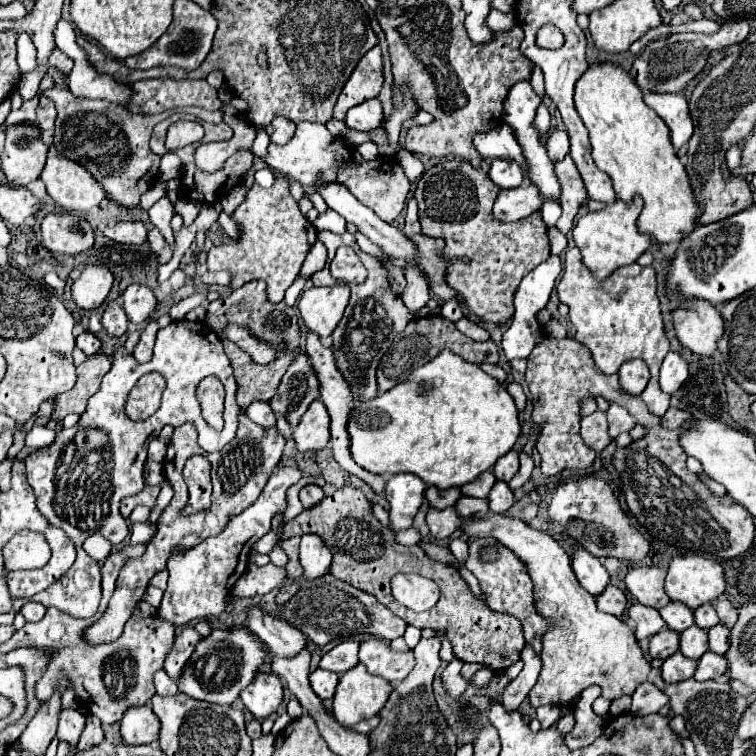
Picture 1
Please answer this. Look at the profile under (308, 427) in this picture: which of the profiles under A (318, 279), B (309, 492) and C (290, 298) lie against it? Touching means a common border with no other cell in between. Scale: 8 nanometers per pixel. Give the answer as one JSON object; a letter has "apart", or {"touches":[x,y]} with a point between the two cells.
{"A":"apart","B":"apart","C":"apart"}

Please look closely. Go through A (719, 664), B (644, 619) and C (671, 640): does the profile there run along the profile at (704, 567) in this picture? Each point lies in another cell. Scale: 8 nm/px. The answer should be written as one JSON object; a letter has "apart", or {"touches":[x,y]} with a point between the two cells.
{"A":"apart","B":"apart","C":"apart"}

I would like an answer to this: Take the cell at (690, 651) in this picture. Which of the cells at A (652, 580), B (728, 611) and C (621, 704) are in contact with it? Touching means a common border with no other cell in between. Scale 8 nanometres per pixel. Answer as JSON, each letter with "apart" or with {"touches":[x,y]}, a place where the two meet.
{"A":"apart","B":"apart","C":"apart"}

